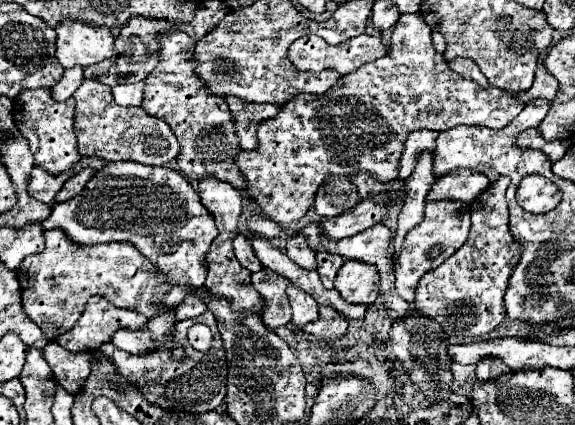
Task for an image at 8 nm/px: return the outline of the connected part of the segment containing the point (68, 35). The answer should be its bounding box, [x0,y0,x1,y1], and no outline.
[56,18,114,68]

